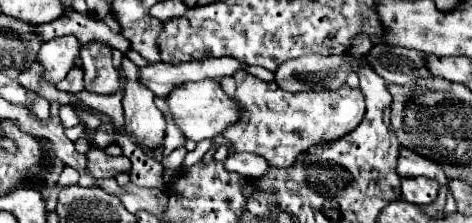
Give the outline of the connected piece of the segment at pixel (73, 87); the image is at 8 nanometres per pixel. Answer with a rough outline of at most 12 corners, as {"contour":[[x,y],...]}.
{"contour":[[73,67],[67,77],[57,83],[57,89],[81,93],[83,69]]}

